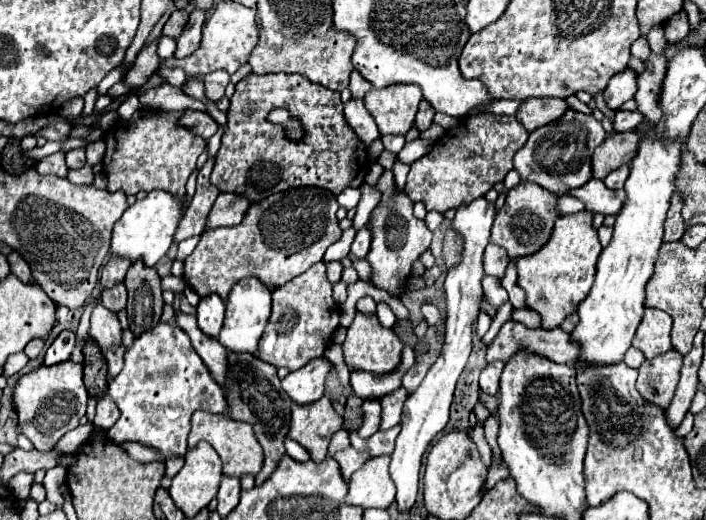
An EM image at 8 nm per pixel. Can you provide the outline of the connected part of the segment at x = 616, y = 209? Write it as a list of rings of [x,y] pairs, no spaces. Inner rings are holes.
[[[589,180],[585,188],[577,188],[577,192],[569,192],[575,198],[581,198],[589,212],[603,214],[603,216],[617,216],[625,204],[625,192],[623,190],[609,190],[605,188],[603,180]]]

